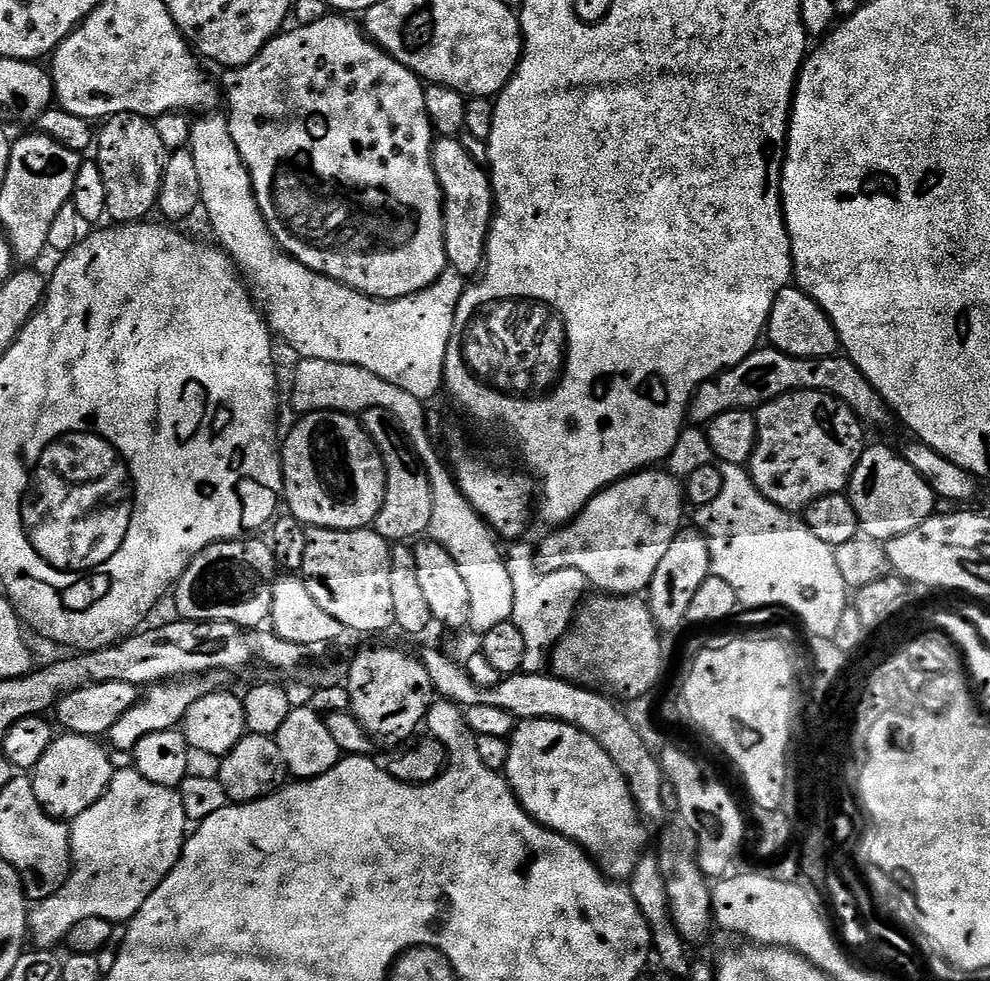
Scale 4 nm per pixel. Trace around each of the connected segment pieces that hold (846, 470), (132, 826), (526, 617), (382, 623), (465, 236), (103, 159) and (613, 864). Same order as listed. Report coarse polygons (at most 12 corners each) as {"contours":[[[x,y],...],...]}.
{"contours":[[[825,392],[759,405],[746,467],[779,508],[847,489],[866,428]],[[113,771],[71,821],[72,867],[28,914],[52,950],[82,918],[127,922],[174,870],[179,791]],[[524,542],[506,548],[523,671],[563,641],[589,582],[573,568],[536,571]],[[375,527],[308,528],[299,575],[351,632],[395,625]],[[433,143],[448,268],[475,277],[494,215],[489,173]],[[113,116],[94,159],[107,219],[151,217],[166,152],[155,123]],[[519,721],[524,811],[627,881],[645,851],[622,770],[590,734]]]}

